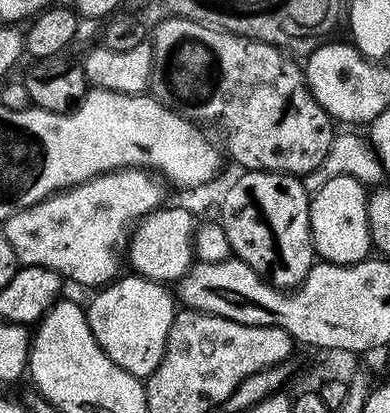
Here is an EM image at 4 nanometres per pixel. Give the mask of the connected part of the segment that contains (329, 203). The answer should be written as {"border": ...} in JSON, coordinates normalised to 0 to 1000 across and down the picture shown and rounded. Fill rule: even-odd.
{"border":[[[844,426],[828,441],[833,446],[795,475],[795,557],[813,622],[856,639],[913,639],[946,627],[956,598],[944,554],[936,448],[903,426]]]}

